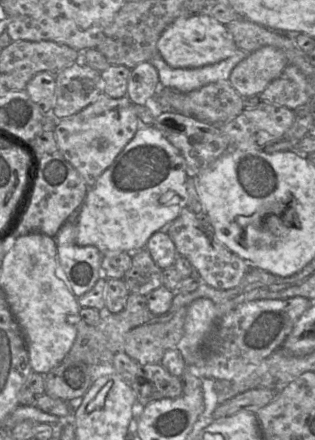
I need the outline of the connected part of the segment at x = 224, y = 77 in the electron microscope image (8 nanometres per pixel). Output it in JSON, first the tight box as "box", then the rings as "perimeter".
{"box":[150,49,248,93],"perimeter":[[[238,49],[234,55],[225,60],[199,68],[171,67],[159,54],[150,62],[158,71],[161,87],[188,93],[210,83],[228,81],[234,67],[248,54]]]}

